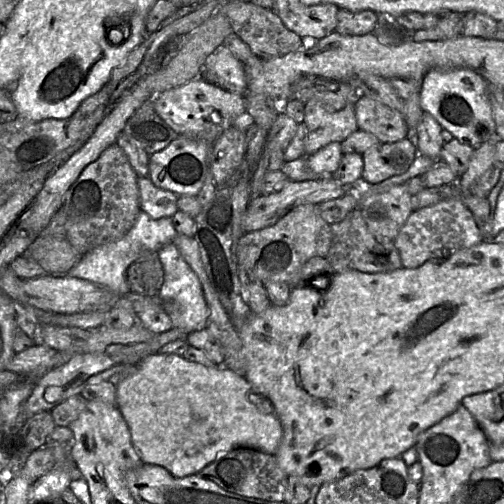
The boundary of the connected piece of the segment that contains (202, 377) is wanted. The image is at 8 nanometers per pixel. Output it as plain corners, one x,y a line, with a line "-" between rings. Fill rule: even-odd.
149,354
137,369
117,386
117,407
131,434
141,461
159,465
177,478
198,474
219,455
243,447
275,455
283,429
271,402
235,372
221,365
206,367
174,354

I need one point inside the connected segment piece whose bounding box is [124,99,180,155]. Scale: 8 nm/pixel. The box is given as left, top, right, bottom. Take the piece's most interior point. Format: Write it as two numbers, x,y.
145,126

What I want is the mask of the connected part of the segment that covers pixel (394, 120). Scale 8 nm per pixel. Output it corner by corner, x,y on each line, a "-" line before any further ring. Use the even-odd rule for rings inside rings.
368,95
358,99
355,114
358,128
371,133
382,143
398,142
409,136
404,116

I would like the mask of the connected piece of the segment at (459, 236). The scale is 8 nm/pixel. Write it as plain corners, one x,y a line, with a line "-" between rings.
453,195
438,203
414,210
400,229
394,243
402,267
417,268
429,259
447,258
456,251
470,248
484,240
472,212
461,197

